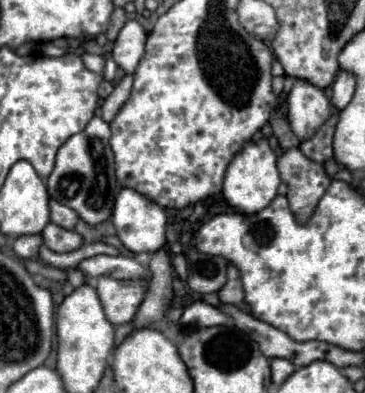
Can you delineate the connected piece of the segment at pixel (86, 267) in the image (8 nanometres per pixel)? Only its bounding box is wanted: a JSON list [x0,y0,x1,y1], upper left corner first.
[78,256,150,280]

